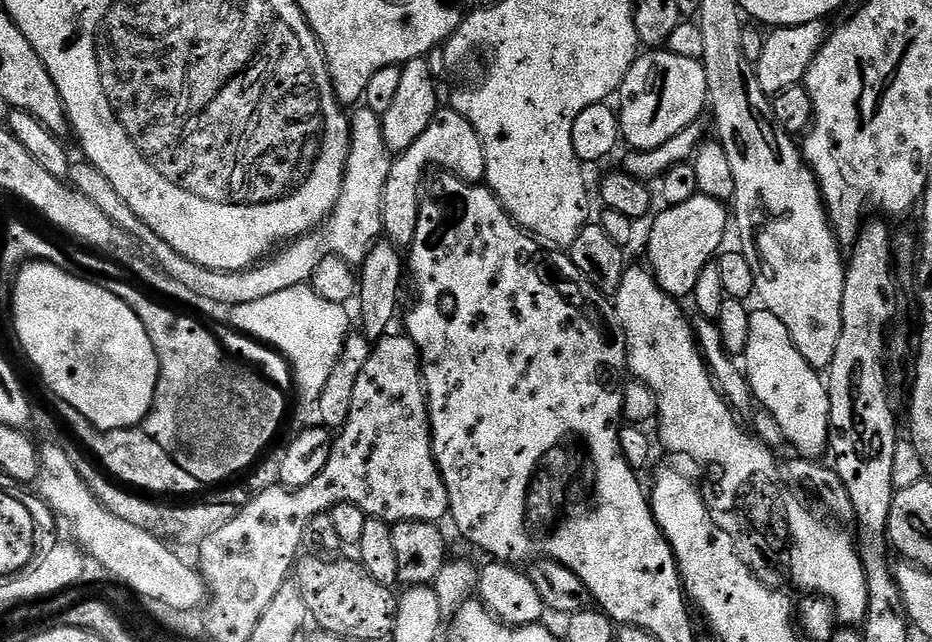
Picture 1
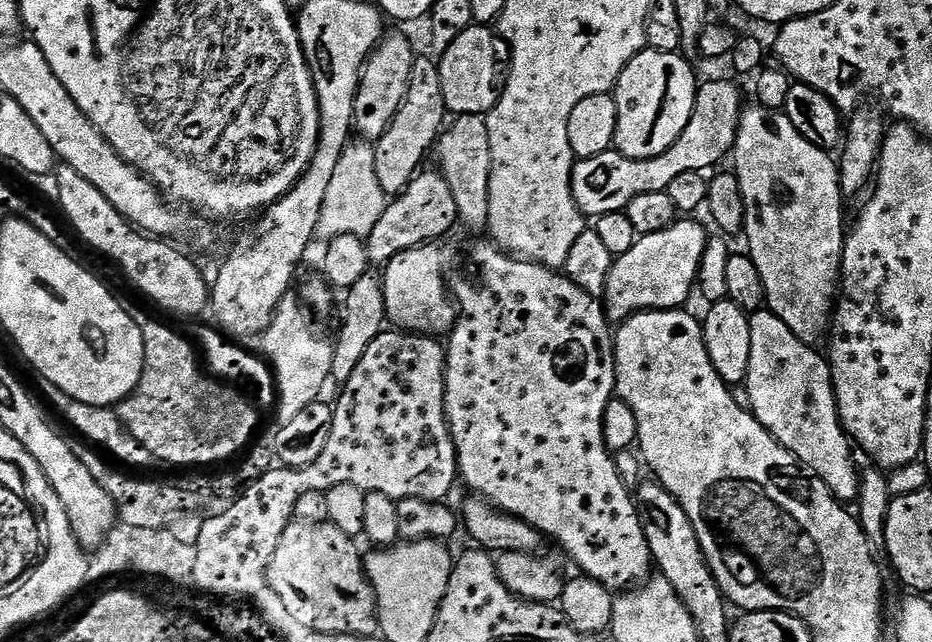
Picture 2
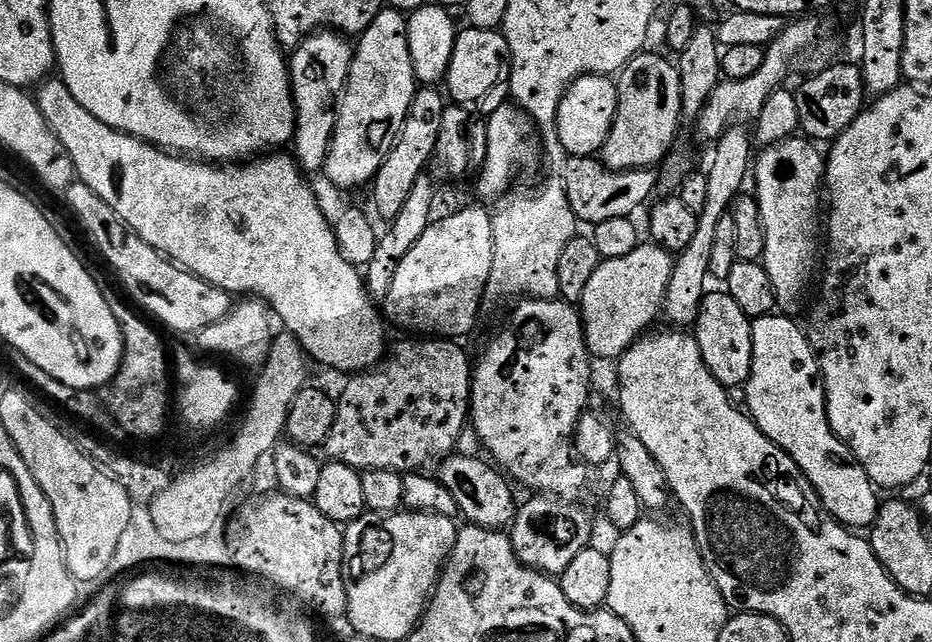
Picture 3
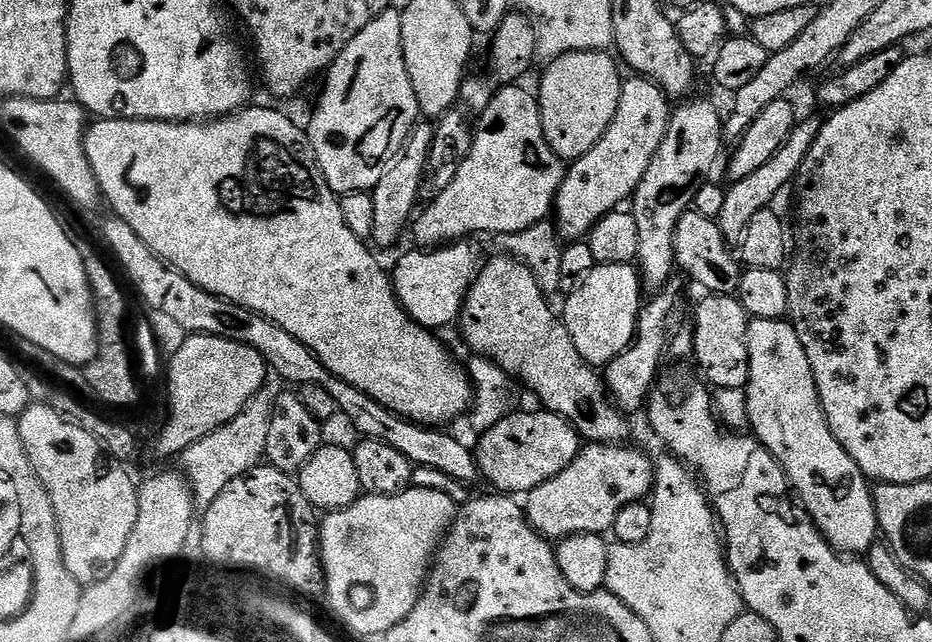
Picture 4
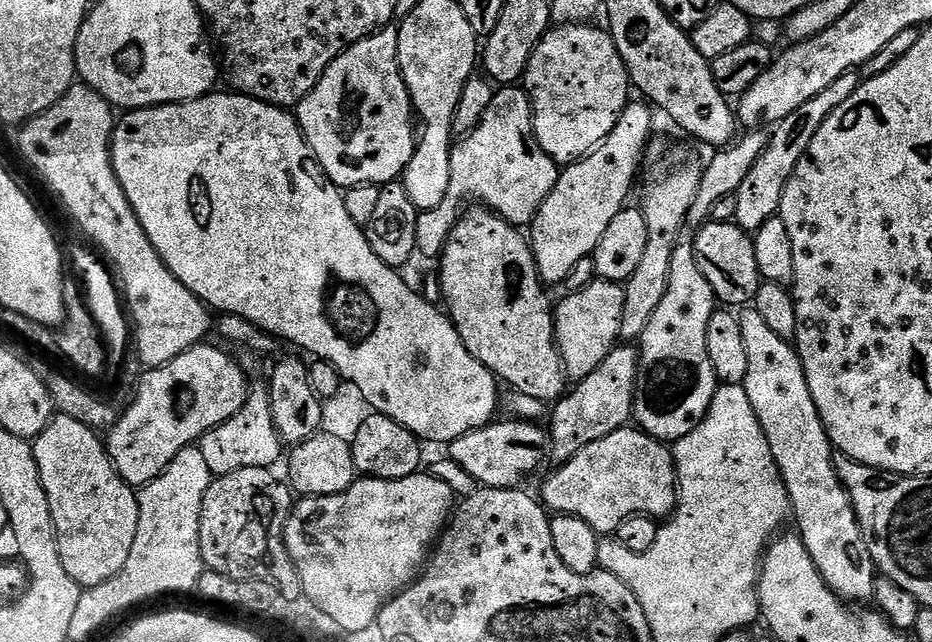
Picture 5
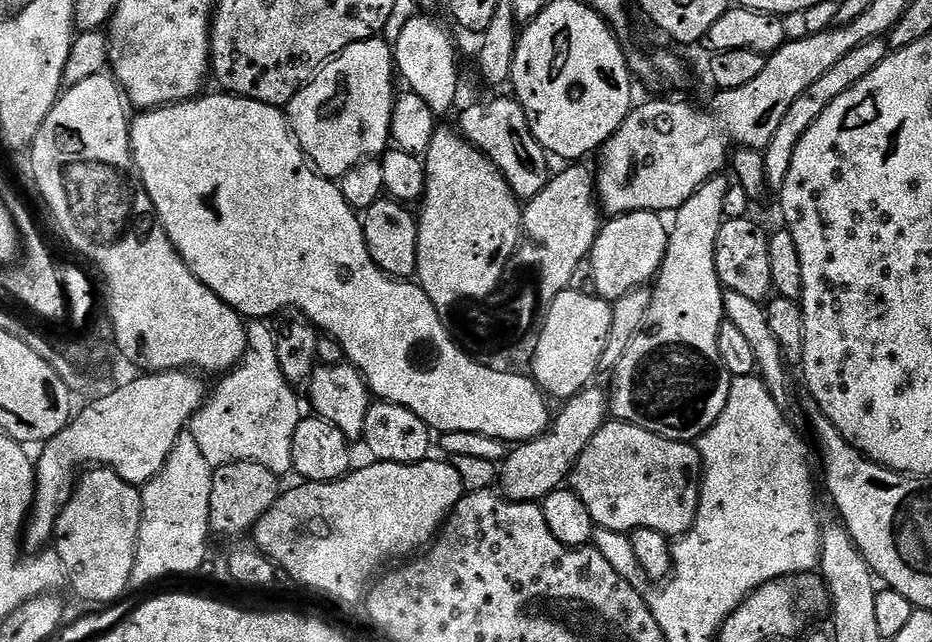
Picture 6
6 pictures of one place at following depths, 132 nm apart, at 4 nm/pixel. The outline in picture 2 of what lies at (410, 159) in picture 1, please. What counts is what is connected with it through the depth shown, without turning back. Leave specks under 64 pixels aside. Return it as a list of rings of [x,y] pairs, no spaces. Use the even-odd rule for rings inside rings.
[[[462,115],[452,123],[437,140],[434,149],[434,156],[438,158],[437,167],[450,186],[459,225],[472,232],[480,229],[483,231],[488,225],[489,180],[492,169],[488,124],[483,117],[476,115]]]

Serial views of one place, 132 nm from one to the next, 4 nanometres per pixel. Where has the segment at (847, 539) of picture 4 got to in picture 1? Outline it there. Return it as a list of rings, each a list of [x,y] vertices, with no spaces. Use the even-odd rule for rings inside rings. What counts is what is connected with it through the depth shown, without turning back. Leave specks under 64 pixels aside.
[[[767,310],[752,312],[750,342],[742,357],[742,368],[752,387],[755,403],[772,415],[785,441],[797,448],[804,458],[820,458],[828,452],[828,415],[830,394],[825,377],[798,354],[790,330]]]

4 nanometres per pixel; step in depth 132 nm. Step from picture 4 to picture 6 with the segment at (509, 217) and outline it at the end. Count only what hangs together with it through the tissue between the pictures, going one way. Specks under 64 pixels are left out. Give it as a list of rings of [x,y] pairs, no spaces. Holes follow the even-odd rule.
[[[498,98],[468,107],[460,116],[458,130],[465,140],[491,158],[519,199],[532,199],[548,183],[548,154],[534,138],[525,111],[514,98]]]

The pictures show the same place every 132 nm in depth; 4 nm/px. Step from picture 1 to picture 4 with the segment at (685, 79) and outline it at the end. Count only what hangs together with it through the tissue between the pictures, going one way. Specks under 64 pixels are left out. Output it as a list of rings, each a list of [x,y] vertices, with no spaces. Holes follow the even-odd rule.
[[[637,75],[631,79],[621,83],[620,105],[606,134],[582,158],[567,165],[554,205],[554,227],[561,241],[583,241],[607,212],[617,211],[636,191],[646,166],[662,146],[670,119],[669,97],[652,80]]]

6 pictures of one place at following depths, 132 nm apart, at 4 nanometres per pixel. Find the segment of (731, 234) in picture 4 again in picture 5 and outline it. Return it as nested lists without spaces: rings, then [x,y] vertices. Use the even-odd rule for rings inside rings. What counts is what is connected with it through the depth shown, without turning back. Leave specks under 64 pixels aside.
[[[853,70],[842,74],[842,78],[837,78],[833,84],[826,86],[826,90],[822,90],[822,94],[814,94],[814,98],[810,98],[810,102],[798,106],[798,110],[794,110],[794,114],[786,114],[786,118],[782,118],[774,125],[766,150],[757,158],[754,166],[750,166],[750,174],[746,174],[742,186],[738,186],[738,190],[734,194],[736,197],[734,223],[743,232],[754,234],[770,217],[779,213],[786,182],[790,182],[798,162],[802,162],[806,150],[810,150],[810,142],[814,142],[814,134],[818,134],[818,130],[822,130],[822,122],[826,122],[826,118],[830,118],[830,114],[834,110],[838,110],[838,106],[842,106],[842,102],[846,102],[846,98],[850,98],[850,94],[854,94],[854,90],[858,90],[861,82],[862,76],[859,71]]]

